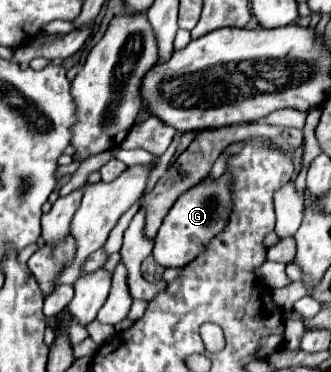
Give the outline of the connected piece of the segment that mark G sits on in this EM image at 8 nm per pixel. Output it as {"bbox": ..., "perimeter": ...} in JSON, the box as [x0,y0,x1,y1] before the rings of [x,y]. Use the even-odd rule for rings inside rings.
{"bbox":[153,176,231,268],"perimeter":[[[221,176],[213,182],[199,182],[195,188],[187,190],[167,212],[163,224],[155,236],[153,258],[163,268],[183,268],[193,262],[195,256],[203,252],[207,242],[219,234],[225,224],[227,216],[231,214],[231,196],[229,196],[229,178]]]}

